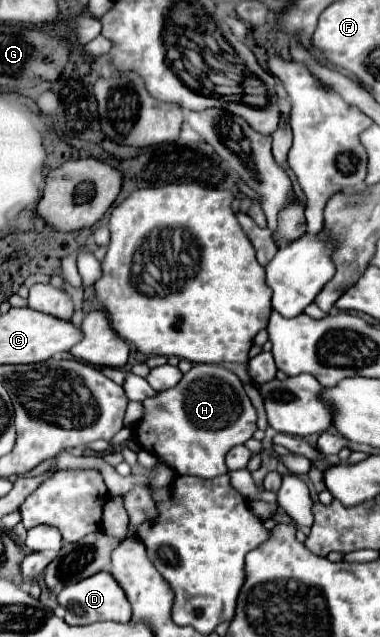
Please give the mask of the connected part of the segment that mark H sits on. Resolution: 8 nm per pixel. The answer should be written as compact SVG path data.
M193 365L175 387L161 391L153 399L145 399L143 405L145 415L133 427L133 437L139 441L139 445L143 445L145 451L161 457L169 467L173 467L177 475L213 479L217 475L227 473L229 469L225 465L225 455L229 453L229 449L245 443L257 431L257 411L251 405L239 377L219 365Z

